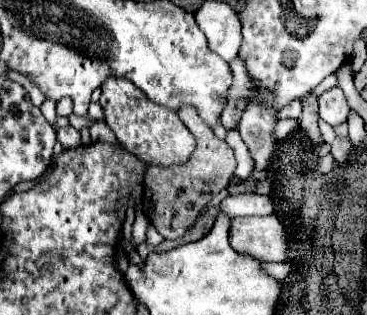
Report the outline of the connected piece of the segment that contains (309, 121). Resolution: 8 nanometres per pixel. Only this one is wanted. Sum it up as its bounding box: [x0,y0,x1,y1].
[300,96,320,144]

